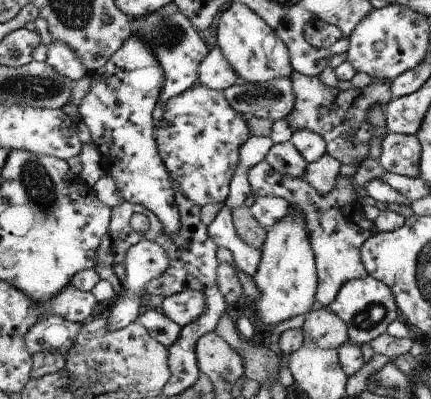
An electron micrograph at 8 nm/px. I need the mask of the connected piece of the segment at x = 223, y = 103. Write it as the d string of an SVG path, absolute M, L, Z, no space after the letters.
M199 82L195 85L191 85L184 93L178 94L176 97L171 97L165 105L164 115L161 120L155 123L156 146L158 147L159 154L165 163L168 173L170 174L172 180L178 184L181 194L183 194L185 198L188 198L195 206L198 206L199 208L208 204L224 206L224 202L227 200L230 193L230 180L233 178L236 166L239 162L239 149L250 136L248 116L237 112L227 102L224 91L213 90L208 86L199 84Z

